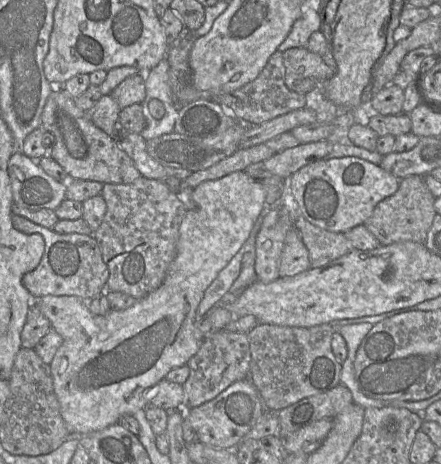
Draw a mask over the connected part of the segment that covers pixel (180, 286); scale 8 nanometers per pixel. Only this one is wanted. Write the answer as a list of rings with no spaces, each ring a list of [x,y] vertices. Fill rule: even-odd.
[[[245,171],[204,181],[192,189],[191,196],[196,208],[187,210],[180,224],[176,256],[164,282],[146,297],[137,299],[133,306],[124,310],[111,309],[105,315],[95,315],[86,307],[83,299],[77,296],[46,295],[34,298],[34,304],[63,339],[50,368],[60,412],[72,435],[83,436],[105,429],[118,423],[122,416],[145,409],[149,405],[147,396],[166,378],[168,372],[187,365],[206,336],[196,327],[196,314],[207,288],[239,252],[258,217],[267,207],[263,185]]]

